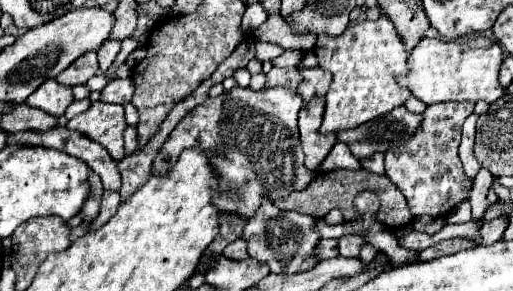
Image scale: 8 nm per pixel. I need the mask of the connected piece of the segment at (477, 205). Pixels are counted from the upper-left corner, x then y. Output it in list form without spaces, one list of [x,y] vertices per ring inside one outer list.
[[[482,167],[476,175],[476,179],[474,179],[472,193],[470,193],[470,199],[468,199],[470,205],[472,205],[472,219],[484,219],[484,213],[490,207],[488,201],[486,201],[490,185],[492,185],[492,175],[490,175],[490,171],[486,171]]]

